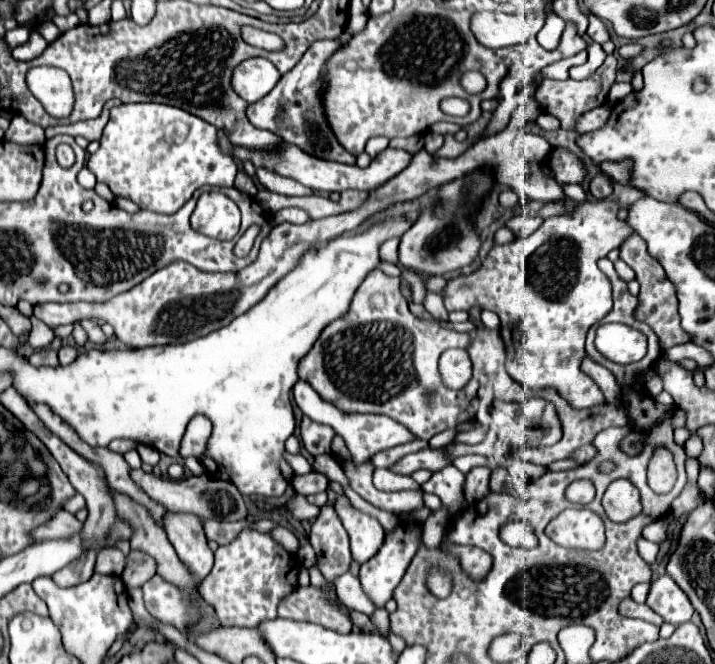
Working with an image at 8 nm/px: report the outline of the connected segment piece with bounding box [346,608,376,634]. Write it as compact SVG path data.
M346 608L346 612L350 612L348 616L350 616L350 620L352 620L352 626L354 626L354 630L360 630L360 632L376 632L376 628L374 628L374 624L370 622L370 618L366 616L366 614L360 614L360 612L356 612L356 610L350 610L350 608Z

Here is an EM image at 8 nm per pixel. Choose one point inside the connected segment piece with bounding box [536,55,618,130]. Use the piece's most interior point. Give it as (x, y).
(566, 100)

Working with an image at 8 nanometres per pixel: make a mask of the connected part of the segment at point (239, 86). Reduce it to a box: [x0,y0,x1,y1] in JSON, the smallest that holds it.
[232,58,280,104]

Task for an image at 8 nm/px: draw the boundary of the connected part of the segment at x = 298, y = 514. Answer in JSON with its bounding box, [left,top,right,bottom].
[286,494,320,520]

